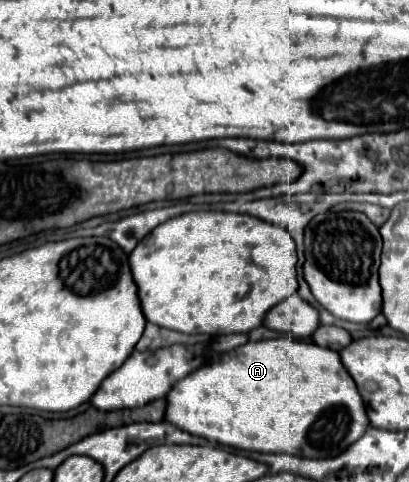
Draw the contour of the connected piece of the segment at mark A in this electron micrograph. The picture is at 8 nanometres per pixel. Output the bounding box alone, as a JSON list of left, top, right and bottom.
[165,335,369,457]

